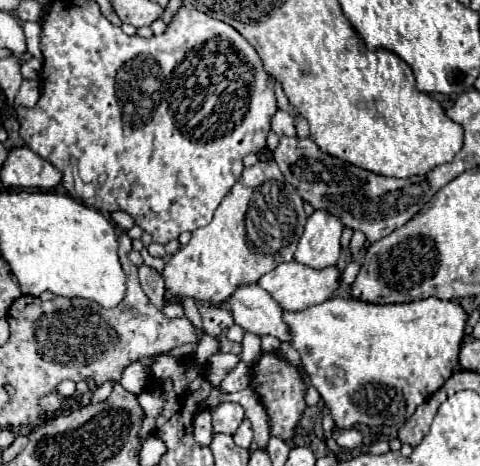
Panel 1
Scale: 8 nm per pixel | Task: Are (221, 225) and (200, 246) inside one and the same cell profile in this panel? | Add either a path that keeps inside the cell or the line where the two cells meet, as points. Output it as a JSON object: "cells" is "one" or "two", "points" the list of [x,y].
{"cells":"one","points":[[209,235]]}

